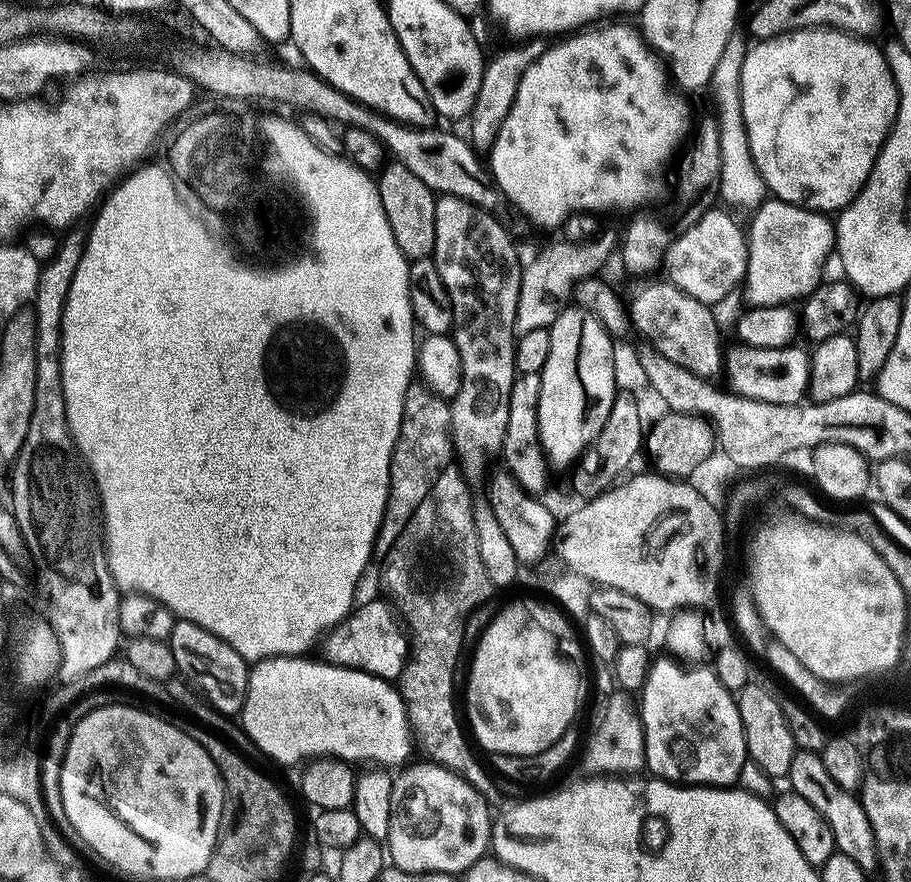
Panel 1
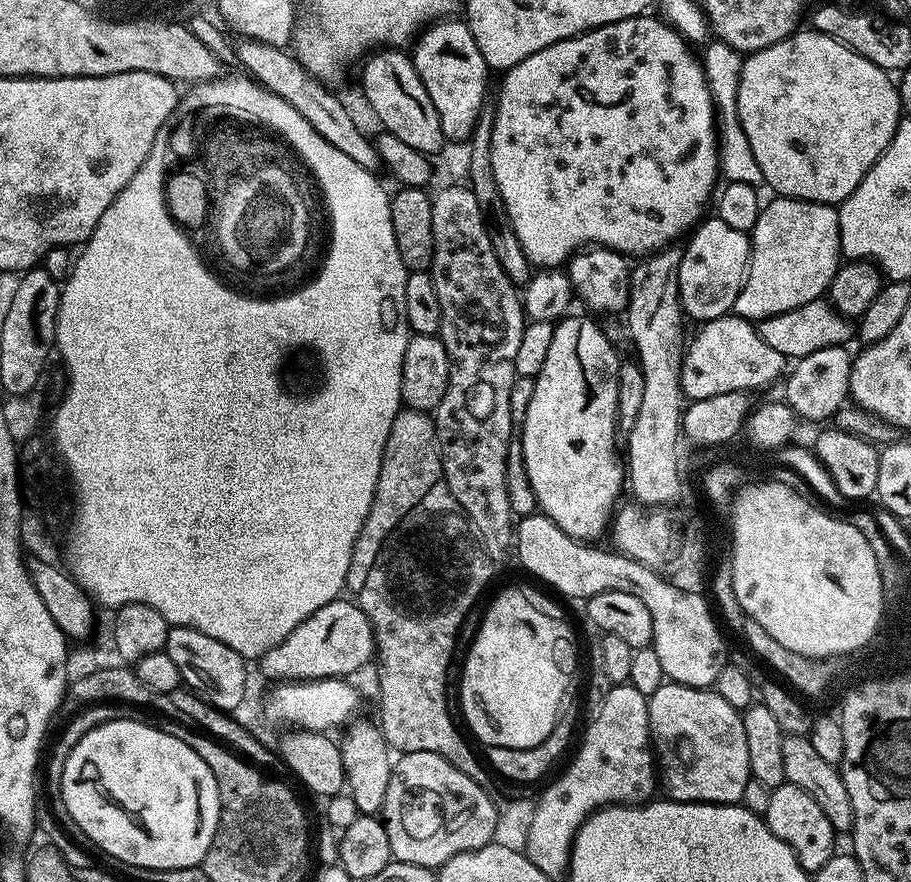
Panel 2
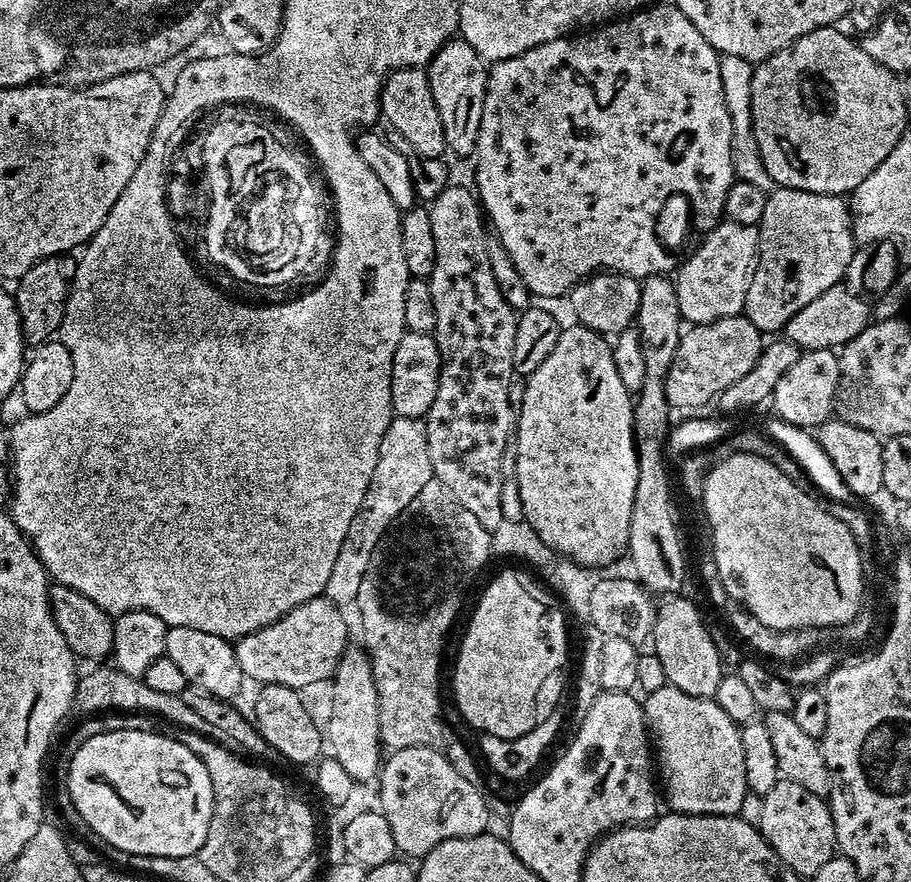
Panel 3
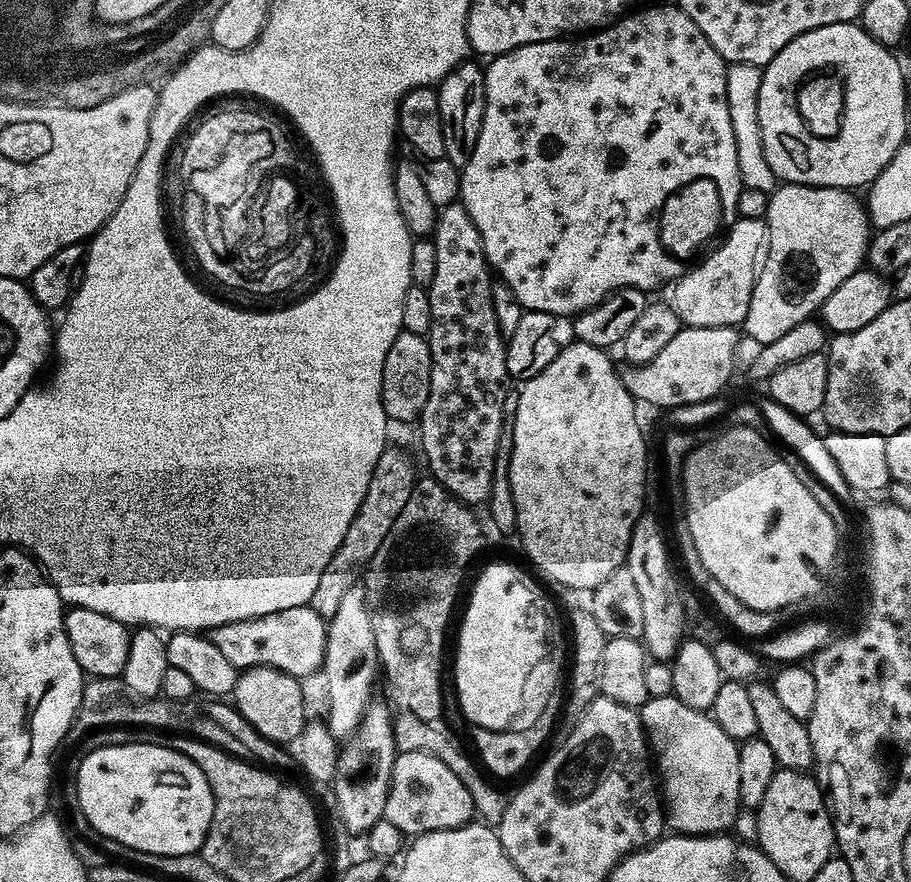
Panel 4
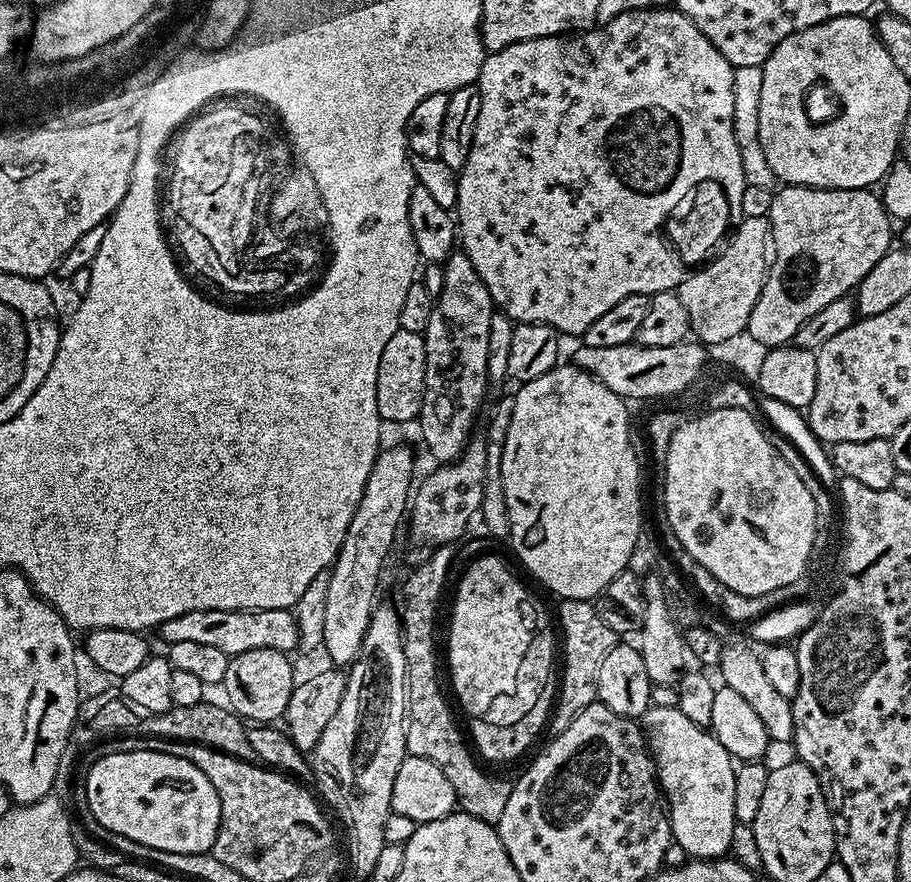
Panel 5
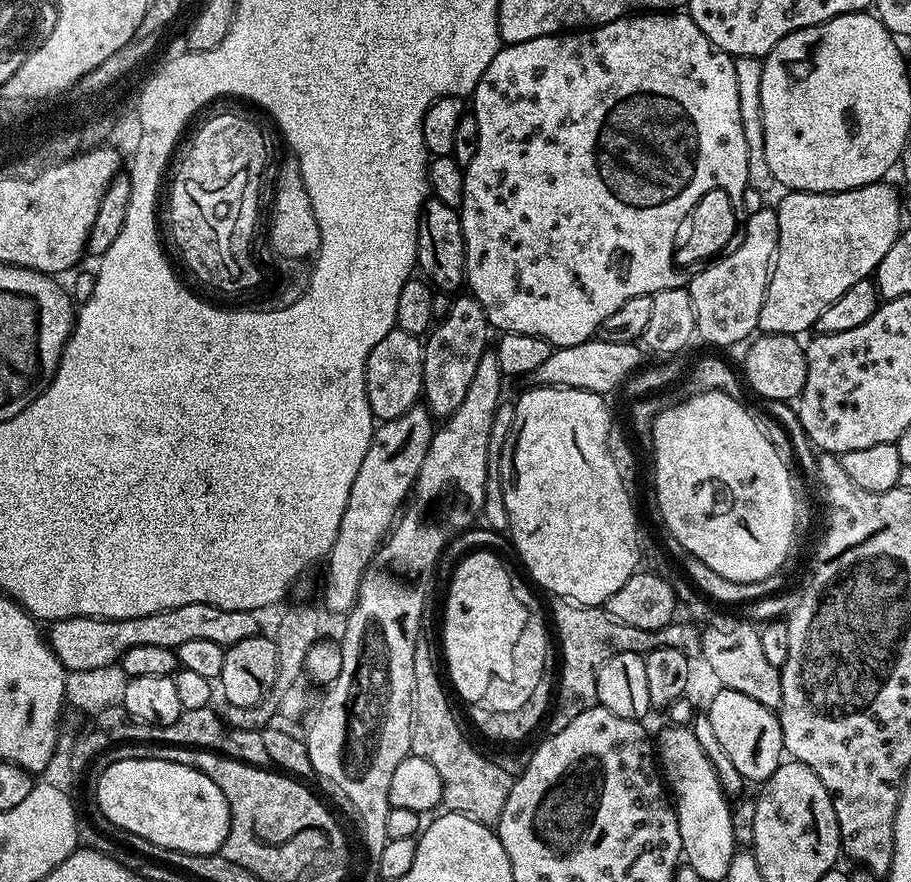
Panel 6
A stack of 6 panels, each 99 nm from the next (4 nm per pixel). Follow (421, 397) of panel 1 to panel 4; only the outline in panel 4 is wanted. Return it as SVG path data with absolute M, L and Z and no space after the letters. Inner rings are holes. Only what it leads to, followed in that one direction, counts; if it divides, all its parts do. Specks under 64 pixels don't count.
M385 447L372 471L370 486L366 486L366 498L362 498L362 506L358 506L354 522L350 522L346 538L342 538L342 546L338 546L338 550L334 550L334 558L326 562L326 571L322 578L318 578L318 586L314 589L310 606L324 621L338 612L346 590L354 586L352 572L359 573L367 566L378 546L382 546L382 538L390 534L390 526L394 526L394 518L402 514L402 506L406 506L417 479L418 473L411 458L400 448Z

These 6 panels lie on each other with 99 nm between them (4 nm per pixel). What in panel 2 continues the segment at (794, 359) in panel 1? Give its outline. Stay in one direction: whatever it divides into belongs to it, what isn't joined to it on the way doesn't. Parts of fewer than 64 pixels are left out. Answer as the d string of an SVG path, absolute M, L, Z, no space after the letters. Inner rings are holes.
M729 314L709 320L701 328L692 341L687 341L681 362L681 390L689 401L714 398L714 394L751 393L752 388L768 388L785 375L786 357L762 342L753 321Z

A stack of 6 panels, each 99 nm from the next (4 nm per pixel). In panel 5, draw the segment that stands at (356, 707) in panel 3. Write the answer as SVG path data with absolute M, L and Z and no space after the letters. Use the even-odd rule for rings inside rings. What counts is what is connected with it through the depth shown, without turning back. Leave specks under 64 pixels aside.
M388 448L377 452L376 461L370 470L370 478L366 478L366 486L358 506L354 510L354 518L350 518L350 526L346 530L346 538L338 550L336 559L328 572L326 586L326 630L322 652L329 656L331 663L336 666L351 666L360 653L362 638L366 638L366 630L370 626L372 610L377 603L376 587L380 584L380 571L384 568L384 559L396 540L396 531L402 528L406 513L410 508L410 497L414 491L412 471L416 464L412 461L412 452L408 448Z

